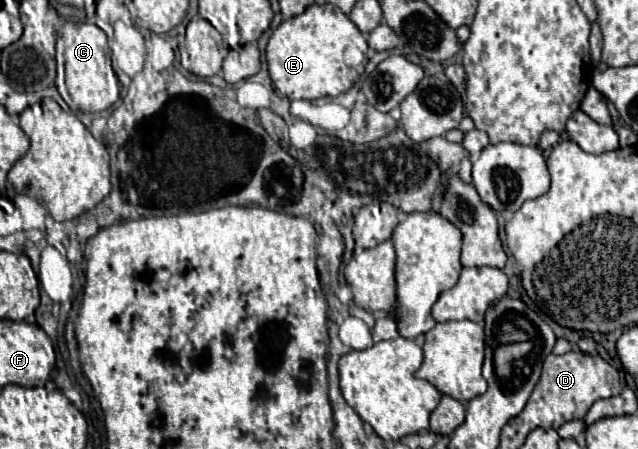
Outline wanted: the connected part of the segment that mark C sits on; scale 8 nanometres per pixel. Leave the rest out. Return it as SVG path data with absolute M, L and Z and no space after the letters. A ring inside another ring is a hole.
M76 24L70 34L56 43L56 88L68 106L82 112L102 112L120 98L120 82L110 66L106 34L96 24Z

